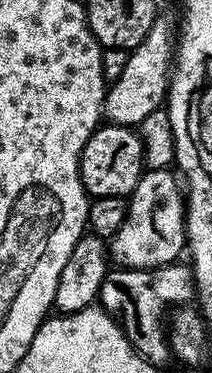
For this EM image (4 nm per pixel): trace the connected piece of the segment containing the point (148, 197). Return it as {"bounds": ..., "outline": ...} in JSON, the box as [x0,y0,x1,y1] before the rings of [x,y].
{"bounds":[110,169,186,270],"outline":[[[145,169],[140,175],[134,192],[128,198],[126,220],[122,220],[122,228],[110,239],[110,258],[117,267],[125,270],[153,270],[158,266],[170,266],[176,258],[186,250],[186,198],[182,193],[181,183],[171,169]]]}

